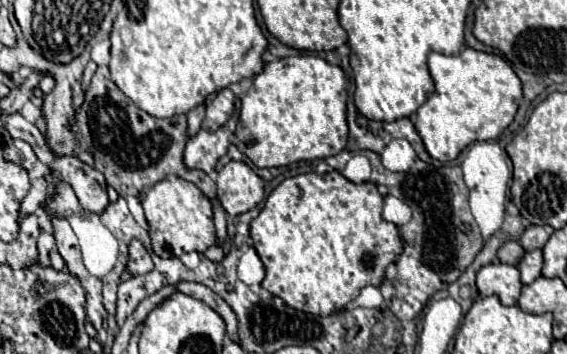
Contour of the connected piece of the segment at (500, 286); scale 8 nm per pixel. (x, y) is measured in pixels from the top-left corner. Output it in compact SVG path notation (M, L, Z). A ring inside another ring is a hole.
M490 263L484 265L476 275L476 285L480 295L498 295L502 305L516 305L520 299L520 273L514 265Z

